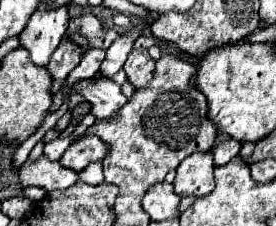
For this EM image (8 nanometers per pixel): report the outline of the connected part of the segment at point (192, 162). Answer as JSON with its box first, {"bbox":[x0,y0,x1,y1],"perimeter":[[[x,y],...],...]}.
{"bbox":[173,153,215,197],"perimeter":[[[193,153],[181,165],[177,167],[177,177],[173,181],[175,193],[185,197],[185,195],[195,195],[203,197],[211,193],[215,187],[215,177],[213,177],[213,153]]]}

